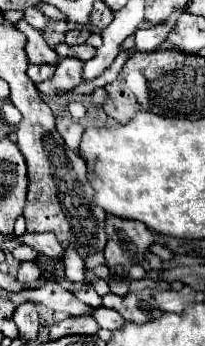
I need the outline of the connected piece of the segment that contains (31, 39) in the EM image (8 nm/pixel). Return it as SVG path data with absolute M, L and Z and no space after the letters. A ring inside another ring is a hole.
M20 20L16 24L16 28L20 32L26 34L28 38L28 44L26 44L26 54L28 54L28 60L30 64L58 64L58 54L46 44L46 40L42 38L42 32L34 30L32 26L28 26L28 22Z

